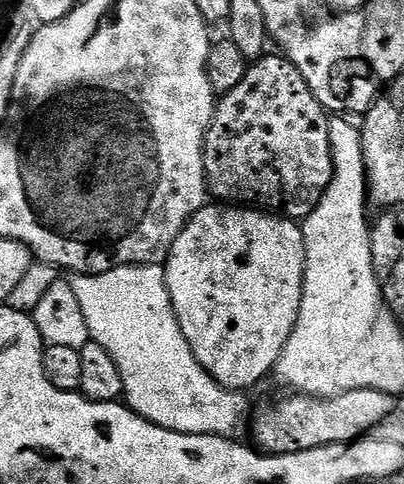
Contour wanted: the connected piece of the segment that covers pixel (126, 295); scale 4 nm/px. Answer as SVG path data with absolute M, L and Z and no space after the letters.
M154 265L151 267L116 267L102 275L77 275L72 280L72 286L75 291L76 300L79 301L80 308L83 309L84 320L87 321L89 338L94 343L103 345L107 353L111 353L111 361L119 365L119 377L123 377L123 399L131 410L139 417L159 425L163 429L171 429L175 433L187 433L188 435L224 435L226 437L236 436L236 431L240 429L241 422L248 420L251 415L251 406L249 407L248 394L245 391L229 391L223 385L215 382L208 373L199 365L195 353L191 353L191 345L187 345L187 337L183 337L183 329L175 317L173 302L169 296L169 290L165 284L164 266Z

